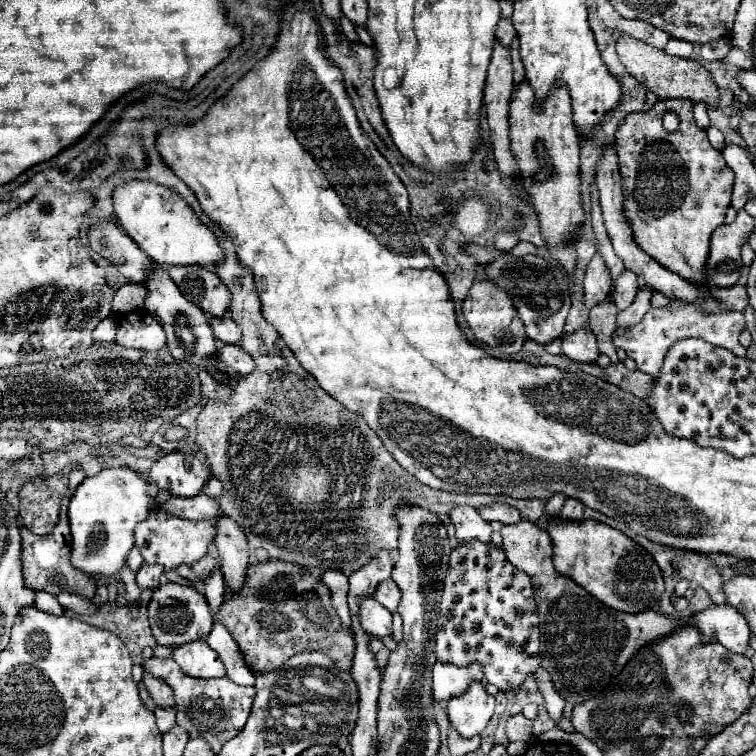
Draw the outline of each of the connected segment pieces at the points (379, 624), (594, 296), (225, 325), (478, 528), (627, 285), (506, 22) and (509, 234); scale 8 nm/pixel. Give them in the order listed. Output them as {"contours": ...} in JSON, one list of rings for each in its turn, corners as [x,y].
{"contours":[[[[370,595],[360,599],[358,621],[360,621],[360,627],[370,635],[384,637],[392,633],[392,613]]],[[[594,255],[588,263],[586,277],[584,277],[584,305],[586,309],[602,303],[610,291],[610,279],[606,275],[606,265],[602,263],[600,255]]],[[[212,317],[208,319],[212,331],[214,331],[214,337],[220,341],[220,343],[230,343],[230,345],[236,345],[240,341],[240,331],[238,331],[238,325],[230,319],[230,317]]],[[[454,507],[448,517],[456,527],[458,543],[466,539],[482,539],[484,543],[490,543],[492,527],[478,515],[474,507]]],[[[624,271],[624,275],[620,275],[616,283],[616,295],[614,295],[616,307],[618,309],[630,307],[636,293],[638,293],[638,277],[632,271]]],[[[500,19],[498,21],[498,27],[496,27],[496,37],[504,43],[504,45],[510,45],[512,39],[514,39],[516,31],[514,31],[514,25],[510,19]]],[[[502,229],[502,231],[498,231],[496,237],[494,237],[494,247],[500,249],[500,251],[510,251],[510,249],[514,249],[514,245],[516,245],[518,241],[520,241],[520,239],[518,239],[518,229],[514,229],[514,231]]]]}

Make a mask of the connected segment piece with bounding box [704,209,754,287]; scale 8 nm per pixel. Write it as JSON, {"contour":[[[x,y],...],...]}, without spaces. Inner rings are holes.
{"contour":[[[740,209],[734,223],[722,225],[712,233],[710,253],[704,265],[704,279],[714,283],[714,287],[732,287],[736,285],[742,269],[740,247],[754,229],[754,219]]]}

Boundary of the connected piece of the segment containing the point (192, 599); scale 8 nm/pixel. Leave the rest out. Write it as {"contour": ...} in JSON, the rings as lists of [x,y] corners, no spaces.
{"contour":[[[166,583],[160,585],[148,603],[148,621],[152,635],[160,645],[182,645],[194,639],[206,639],[212,629],[212,611],[206,597],[190,585]]]}

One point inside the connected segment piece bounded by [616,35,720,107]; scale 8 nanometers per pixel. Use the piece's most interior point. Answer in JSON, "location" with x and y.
{"location":[668,76]}

